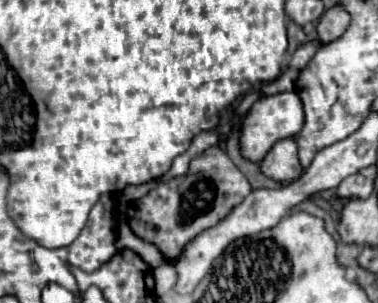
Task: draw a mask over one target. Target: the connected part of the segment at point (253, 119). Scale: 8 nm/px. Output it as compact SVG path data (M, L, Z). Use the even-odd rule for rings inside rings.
M282 92L282 94L260 98L258 102L254 102L242 124L240 146L244 158L252 162L260 162L266 156L266 150L270 150L282 138L296 136L302 130L302 124L304 124L304 110L302 110L302 100L296 92Z

